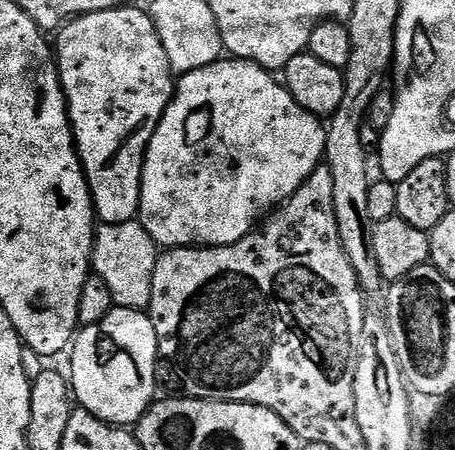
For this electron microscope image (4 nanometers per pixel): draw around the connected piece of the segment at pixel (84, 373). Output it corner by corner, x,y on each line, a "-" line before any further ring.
114,306
113,311
107,313
107,317
103,317
103,321
78,330
71,344
72,351
73,360
69,363
68,374
71,376
71,394
79,404
80,410
91,413
104,423
112,423
114,427
126,429
132,428
145,416
158,394
157,379
159,383
155,325
145,311
132,311
126,307

